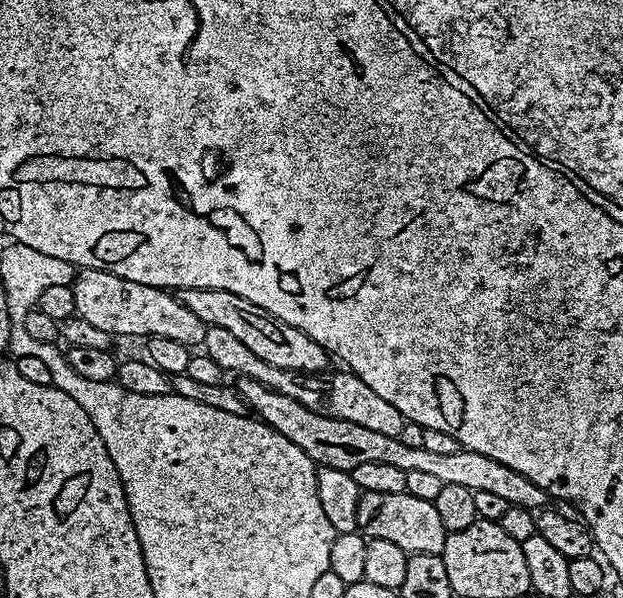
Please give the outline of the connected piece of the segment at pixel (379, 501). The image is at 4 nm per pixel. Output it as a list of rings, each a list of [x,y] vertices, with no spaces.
[[[362,491],[360,508],[356,508],[356,520],[357,533],[367,539],[388,540],[404,548],[404,552],[408,555],[441,554],[446,543],[446,529],[440,521],[440,515],[436,513],[434,503],[419,500],[408,493]]]

